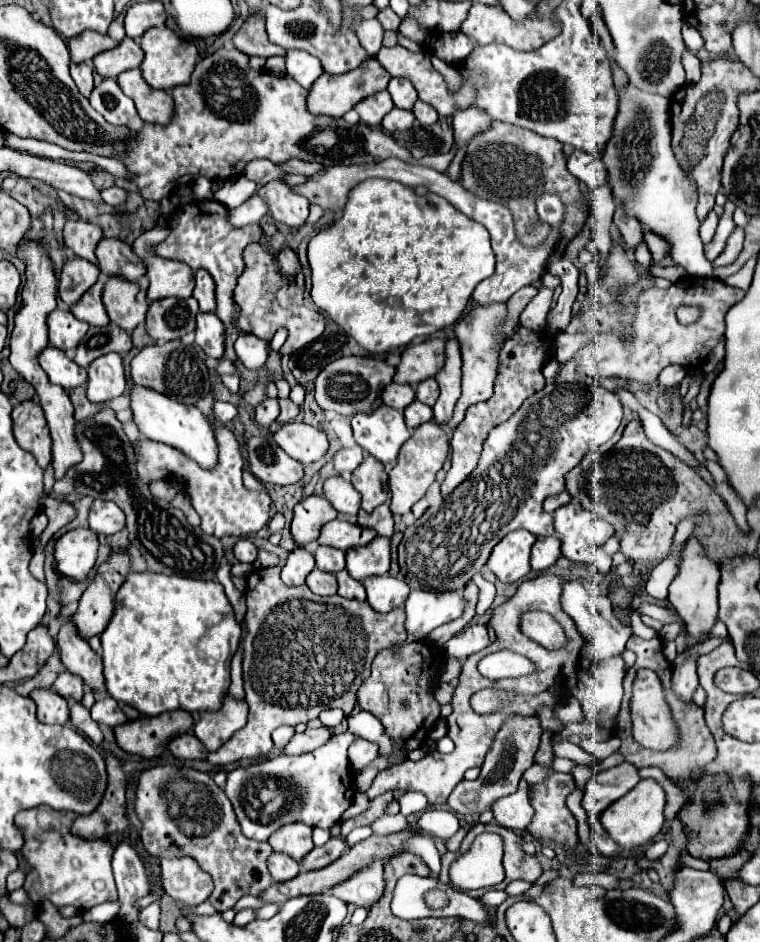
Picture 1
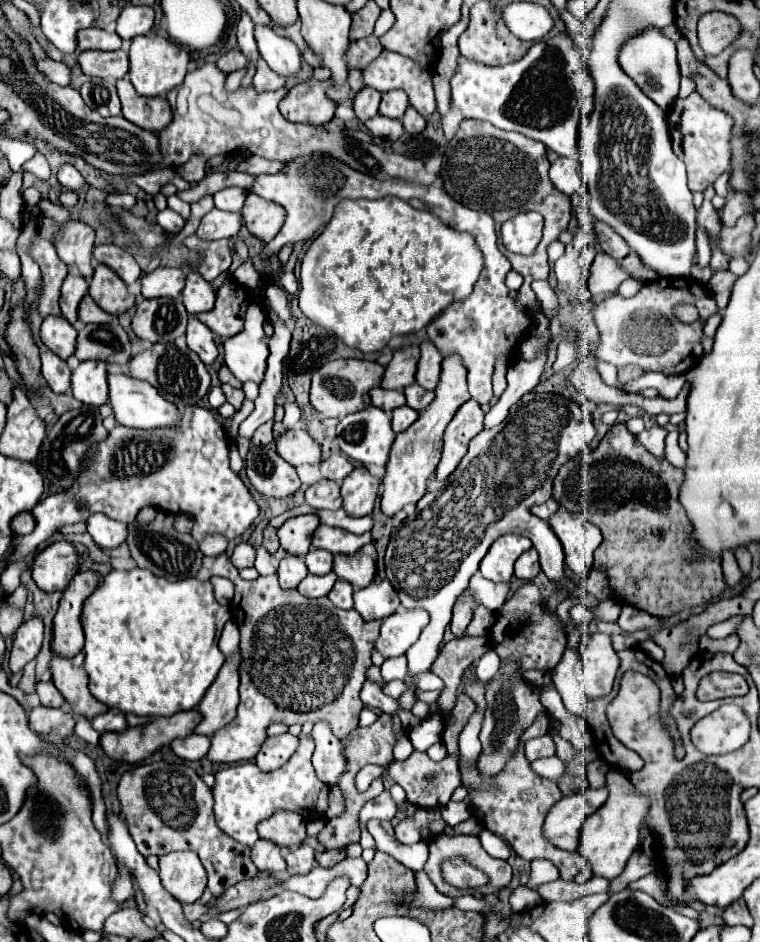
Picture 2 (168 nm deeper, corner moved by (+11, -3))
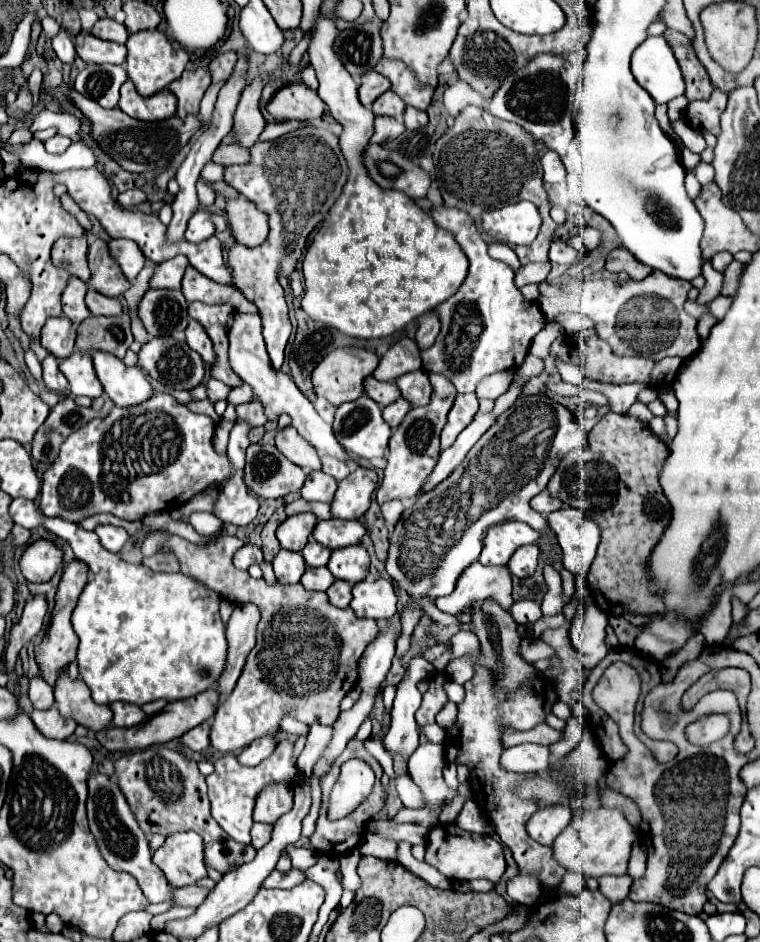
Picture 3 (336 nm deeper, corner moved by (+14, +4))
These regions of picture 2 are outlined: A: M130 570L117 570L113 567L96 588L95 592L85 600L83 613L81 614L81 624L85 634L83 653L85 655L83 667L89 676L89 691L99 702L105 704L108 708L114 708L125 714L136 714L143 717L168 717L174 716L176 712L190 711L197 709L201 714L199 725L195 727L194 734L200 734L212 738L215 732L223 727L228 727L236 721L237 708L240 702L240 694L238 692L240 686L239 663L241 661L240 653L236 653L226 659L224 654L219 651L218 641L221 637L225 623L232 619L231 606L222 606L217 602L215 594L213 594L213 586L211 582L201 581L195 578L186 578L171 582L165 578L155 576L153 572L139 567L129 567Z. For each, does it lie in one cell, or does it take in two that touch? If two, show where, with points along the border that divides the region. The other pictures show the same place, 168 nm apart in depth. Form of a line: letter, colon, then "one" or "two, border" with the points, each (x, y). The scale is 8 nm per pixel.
A: two, border (226, 659), (211, 684), (196, 708)

